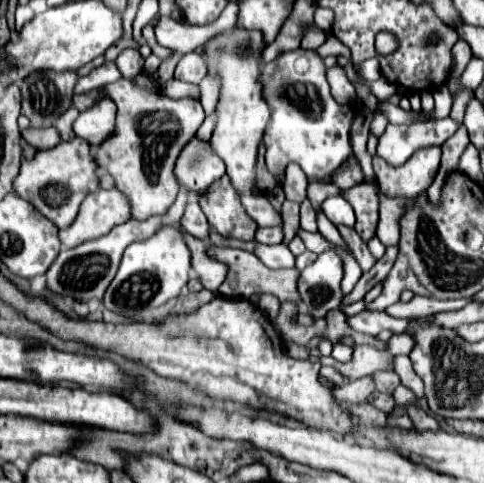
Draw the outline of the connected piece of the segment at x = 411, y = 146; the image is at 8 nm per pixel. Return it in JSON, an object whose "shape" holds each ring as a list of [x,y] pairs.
{"shape":[[[452,117],[414,123],[410,127],[388,125],[378,139],[376,155],[390,165],[402,165],[416,149],[426,145],[442,145],[458,131],[458,123]]]}

